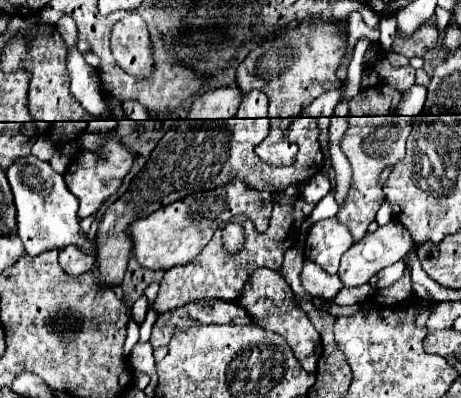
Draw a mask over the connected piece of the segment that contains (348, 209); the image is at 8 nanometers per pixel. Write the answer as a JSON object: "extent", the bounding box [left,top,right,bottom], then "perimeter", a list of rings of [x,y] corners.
{"extent":[336,116,412,242],"perimeter":[[[348,116],[348,132],[342,140],[342,152],[352,164],[354,176],[352,186],[346,196],[346,200],[340,204],[340,210],[336,218],[350,230],[354,242],[362,240],[368,232],[368,224],[374,220],[382,200],[384,192],[378,186],[378,176],[384,170],[386,164],[396,164],[400,158],[404,158],[404,144],[410,134],[412,120],[404,116]]]}

